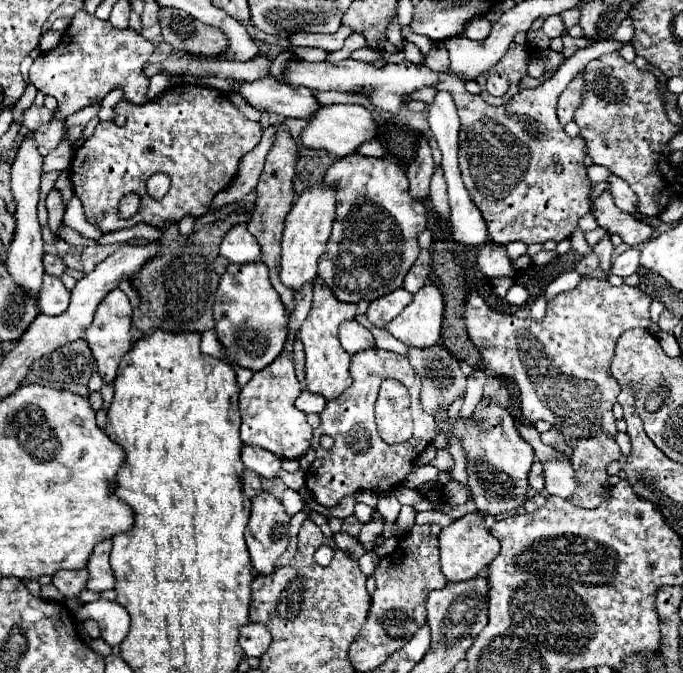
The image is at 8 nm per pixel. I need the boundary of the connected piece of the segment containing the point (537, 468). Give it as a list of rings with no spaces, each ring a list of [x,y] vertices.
[[[536,460],[530,468],[530,476],[528,476],[528,482],[534,490],[544,490],[544,468],[542,468],[542,462]]]

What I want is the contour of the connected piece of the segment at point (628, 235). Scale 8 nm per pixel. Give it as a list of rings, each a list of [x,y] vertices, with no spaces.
[[[604,190],[598,198],[592,200],[592,214],[594,214],[598,226],[606,228],[610,234],[620,234],[628,246],[636,246],[636,244],[644,242],[646,238],[650,238],[650,234],[652,234],[652,228],[646,222],[642,222],[630,214],[624,214],[614,204],[614,198],[608,190]]]

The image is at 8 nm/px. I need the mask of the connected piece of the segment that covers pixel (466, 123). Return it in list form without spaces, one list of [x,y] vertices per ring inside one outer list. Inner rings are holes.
[[[600,40],[588,48],[578,50],[562,64],[562,68],[542,82],[538,88],[520,90],[502,106],[490,106],[482,96],[466,92],[462,80],[446,76],[436,86],[448,90],[454,98],[460,116],[460,172],[462,180],[478,204],[490,240],[496,244],[508,242],[562,242],[570,238],[578,220],[590,212],[590,192],[594,188],[588,178],[584,156],[586,140],[582,136],[568,136],[556,118],[556,100],[568,82],[584,72],[584,66],[610,52],[618,52],[624,42]]]

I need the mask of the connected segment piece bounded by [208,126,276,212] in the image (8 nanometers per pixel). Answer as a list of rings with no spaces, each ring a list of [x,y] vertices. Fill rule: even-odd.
[[[270,126],[262,132],[262,140],[258,142],[258,146],[252,152],[244,154],[244,158],[240,160],[238,172],[236,172],[234,180],[230,182],[230,188],[224,188],[214,196],[208,212],[214,212],[214,210],[218,210],[226,204],[232,204],[232,202],[240,202],[242,198],[246,198],[254,190],[258,176],[264,168],[266,154],[268,154],[270,146],[274,144],[274,132],[276,132],[274,126]]]

